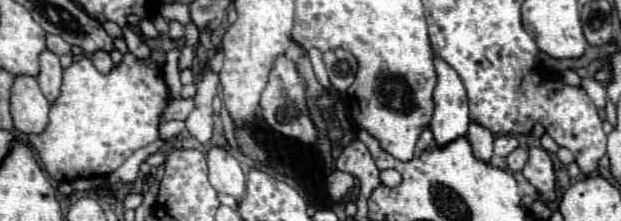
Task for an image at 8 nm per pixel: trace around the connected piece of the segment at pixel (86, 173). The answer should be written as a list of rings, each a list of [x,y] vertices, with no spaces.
[[[155,49],[151,57],[139,59],[125,53],[123,61],[103,75],[83,57],[63,71],[61,95],[51,105],[49,125],[41,135],[29,137],[47,173],[57,181],[109,175],[137,149],[159,139],[159,119],[169,105],[169,87],[161,75],[165,51]]]

